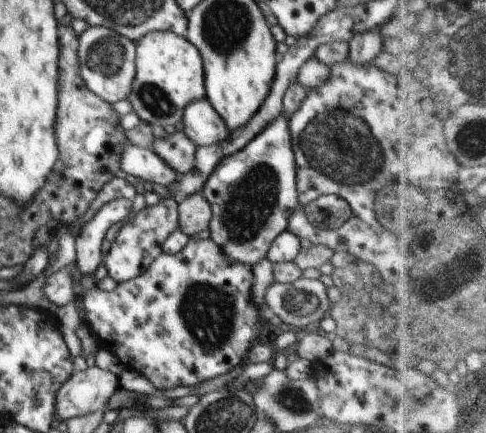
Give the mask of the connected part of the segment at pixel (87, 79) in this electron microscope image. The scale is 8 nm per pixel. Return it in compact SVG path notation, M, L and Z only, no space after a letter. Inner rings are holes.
M91 26L78 36L78 57L84 83L98 97L113 104L127 100L136 75L135 42L104 26Z

